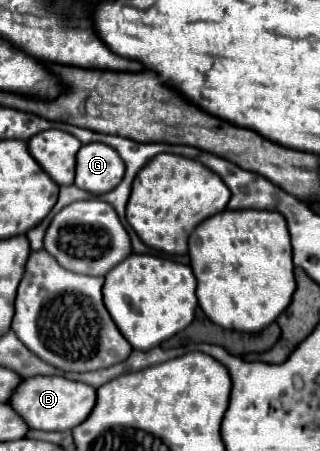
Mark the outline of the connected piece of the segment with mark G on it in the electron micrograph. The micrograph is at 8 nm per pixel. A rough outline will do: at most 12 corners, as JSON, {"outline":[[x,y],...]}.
{"outline":[[105,143],[77,153],[75,185],[95,195],[123,179],[123,163]]}

